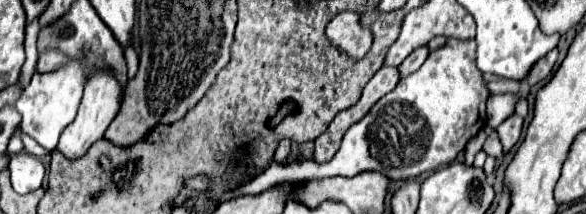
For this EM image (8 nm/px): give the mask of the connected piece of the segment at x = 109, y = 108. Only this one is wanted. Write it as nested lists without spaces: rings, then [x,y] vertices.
[[[111,68],[107,70],[93,70],[93,74],[89,76],[87,84],[85,84],[85,94],[79,106],[79,112],[75,116],[75,120],[63,130],[57,150],[61,150],[65,156],[69,158],[79,158],[83,156],[107,130],[107,126],[111,124],[111,120],[115,118],[119,106],[121,106],[121,98],[123,96],[123,86],[121,82],[115,78],[115,72]]]

